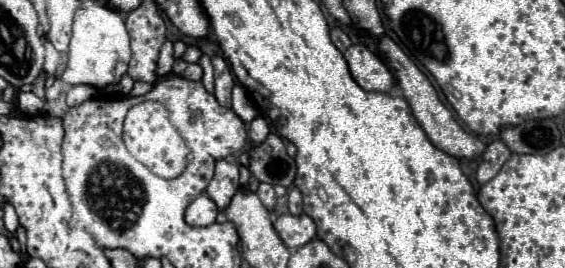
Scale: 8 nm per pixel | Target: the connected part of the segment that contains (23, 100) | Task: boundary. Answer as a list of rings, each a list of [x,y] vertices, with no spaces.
[[[31,91],[17,93],[18,107],[25,114],[37,114],[42,111],[43,101],[40,98],[35,98],[35,94]]]

